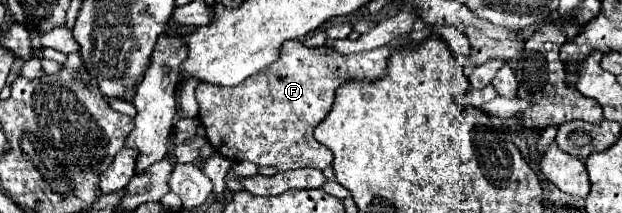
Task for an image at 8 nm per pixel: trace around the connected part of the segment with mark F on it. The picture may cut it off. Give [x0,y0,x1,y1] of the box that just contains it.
[196,42,398,172]

